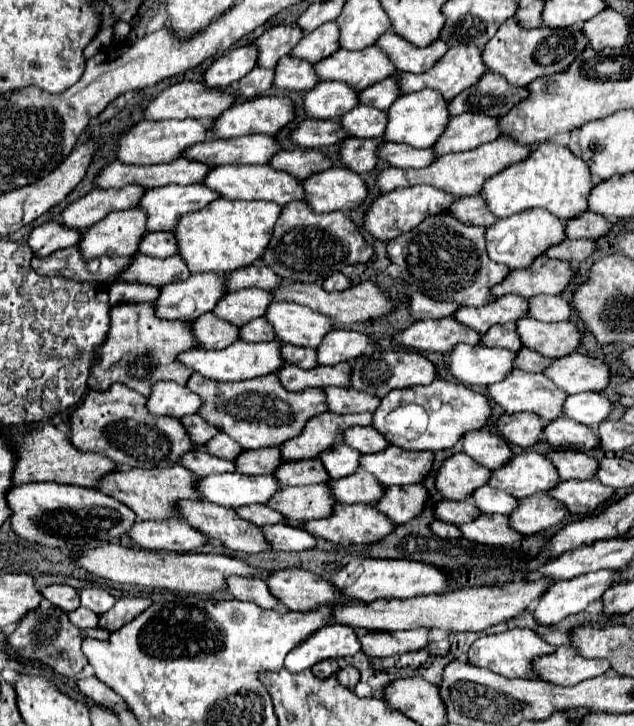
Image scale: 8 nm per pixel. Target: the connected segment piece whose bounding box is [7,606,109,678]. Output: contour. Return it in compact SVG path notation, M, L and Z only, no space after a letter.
M55 606L47 608L47 610L31 610L25 614L25 618L21 618L17 630L7 636L7 642L9 646L25 660L31 660L31 662L39 662L39 664L45 664L49 668L53 668L57 674L61 676L75 676L83 670L83 664L87 664L87 658L85 654L81 652L81 642L91 636L91 638L101 638L101 640L107 640L109 638L109 632L101 630L101 628L93 628L93 630L79 630L77 626L73 626L67 618L67 614Z

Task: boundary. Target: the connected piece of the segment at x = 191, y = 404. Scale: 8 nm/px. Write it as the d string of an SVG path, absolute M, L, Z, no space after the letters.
M155 382L145 404L145 408L151 414L173 416L173 418L195 414L199 406L201 398L193 394L187 386L179 386L175 382Z

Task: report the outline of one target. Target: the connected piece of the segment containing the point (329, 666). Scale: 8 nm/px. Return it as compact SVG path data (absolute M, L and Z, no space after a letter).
M329 658L329 660L321 660L321 662L317 662L317 664L311 668L311 672L313 672L315 676L319 676L319 678L327 678L327 676L335 674L337 668L339 668L339 666L337 666L337 660Z

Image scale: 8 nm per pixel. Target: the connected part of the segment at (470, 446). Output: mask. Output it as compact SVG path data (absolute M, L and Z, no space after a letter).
M489 430L467 432L463 436L463 450L477 464L481 464L489 470L495 470L497 466L503 466L513 456L505 438L489 432Z

